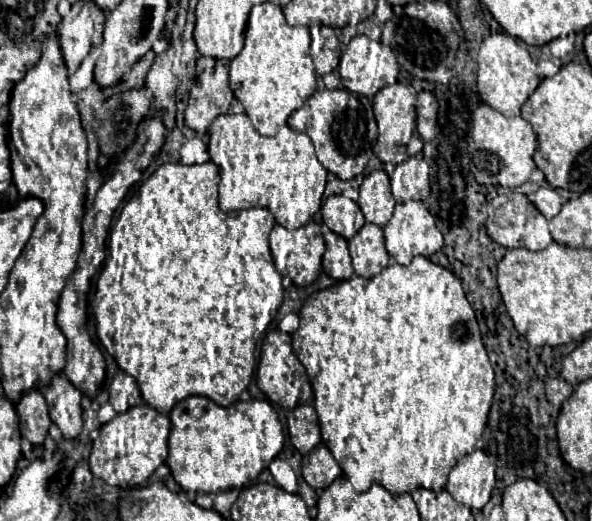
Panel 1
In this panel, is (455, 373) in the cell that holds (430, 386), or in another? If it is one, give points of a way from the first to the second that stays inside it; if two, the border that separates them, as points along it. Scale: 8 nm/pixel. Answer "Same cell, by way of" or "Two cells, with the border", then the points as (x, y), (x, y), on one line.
Same cell, by way of (447, 378)

